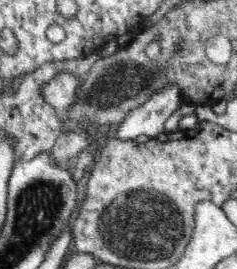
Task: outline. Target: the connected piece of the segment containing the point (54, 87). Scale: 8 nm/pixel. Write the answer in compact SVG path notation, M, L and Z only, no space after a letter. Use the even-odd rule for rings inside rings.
M68 72L58 74L46 86L42 86L42 100L62 116L76 102L76 96L80 90L78 82L82 82L82 80Z

